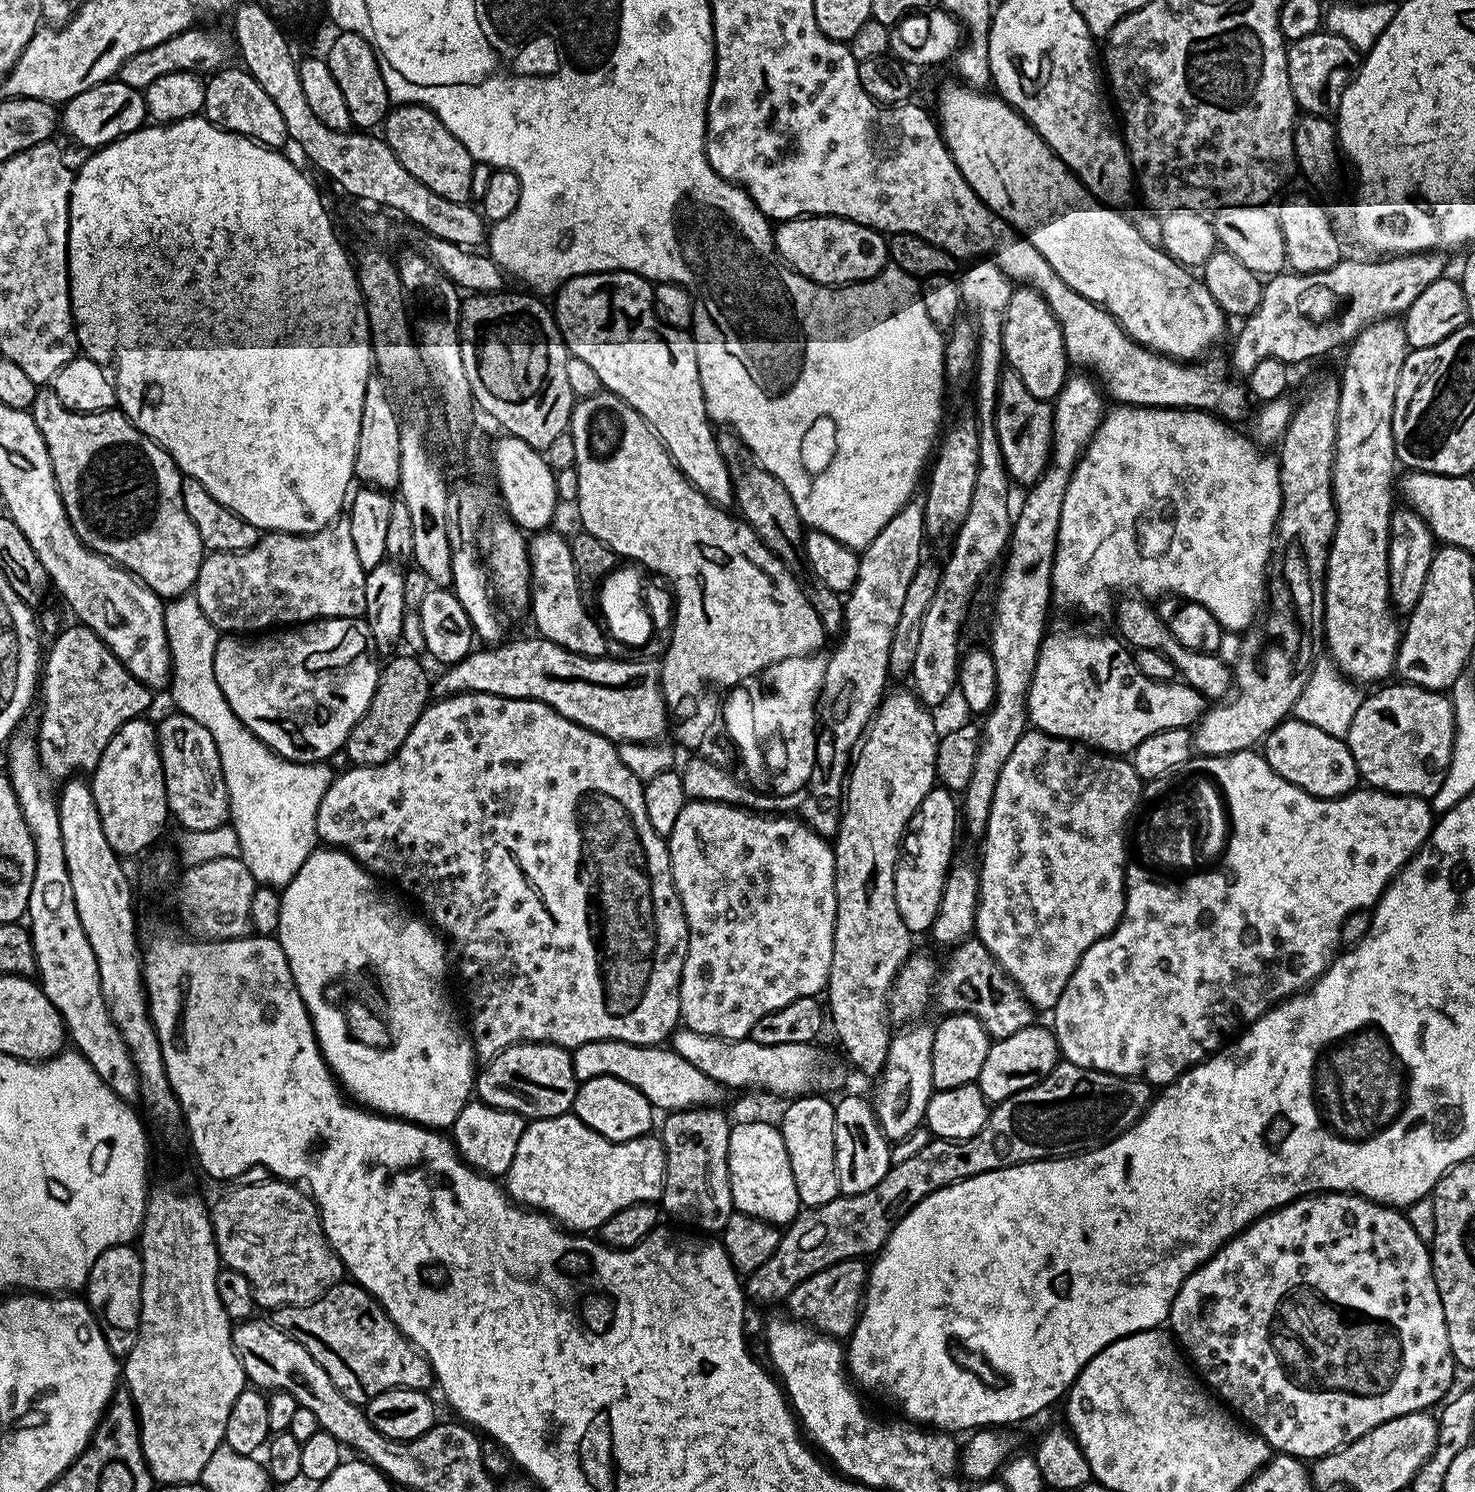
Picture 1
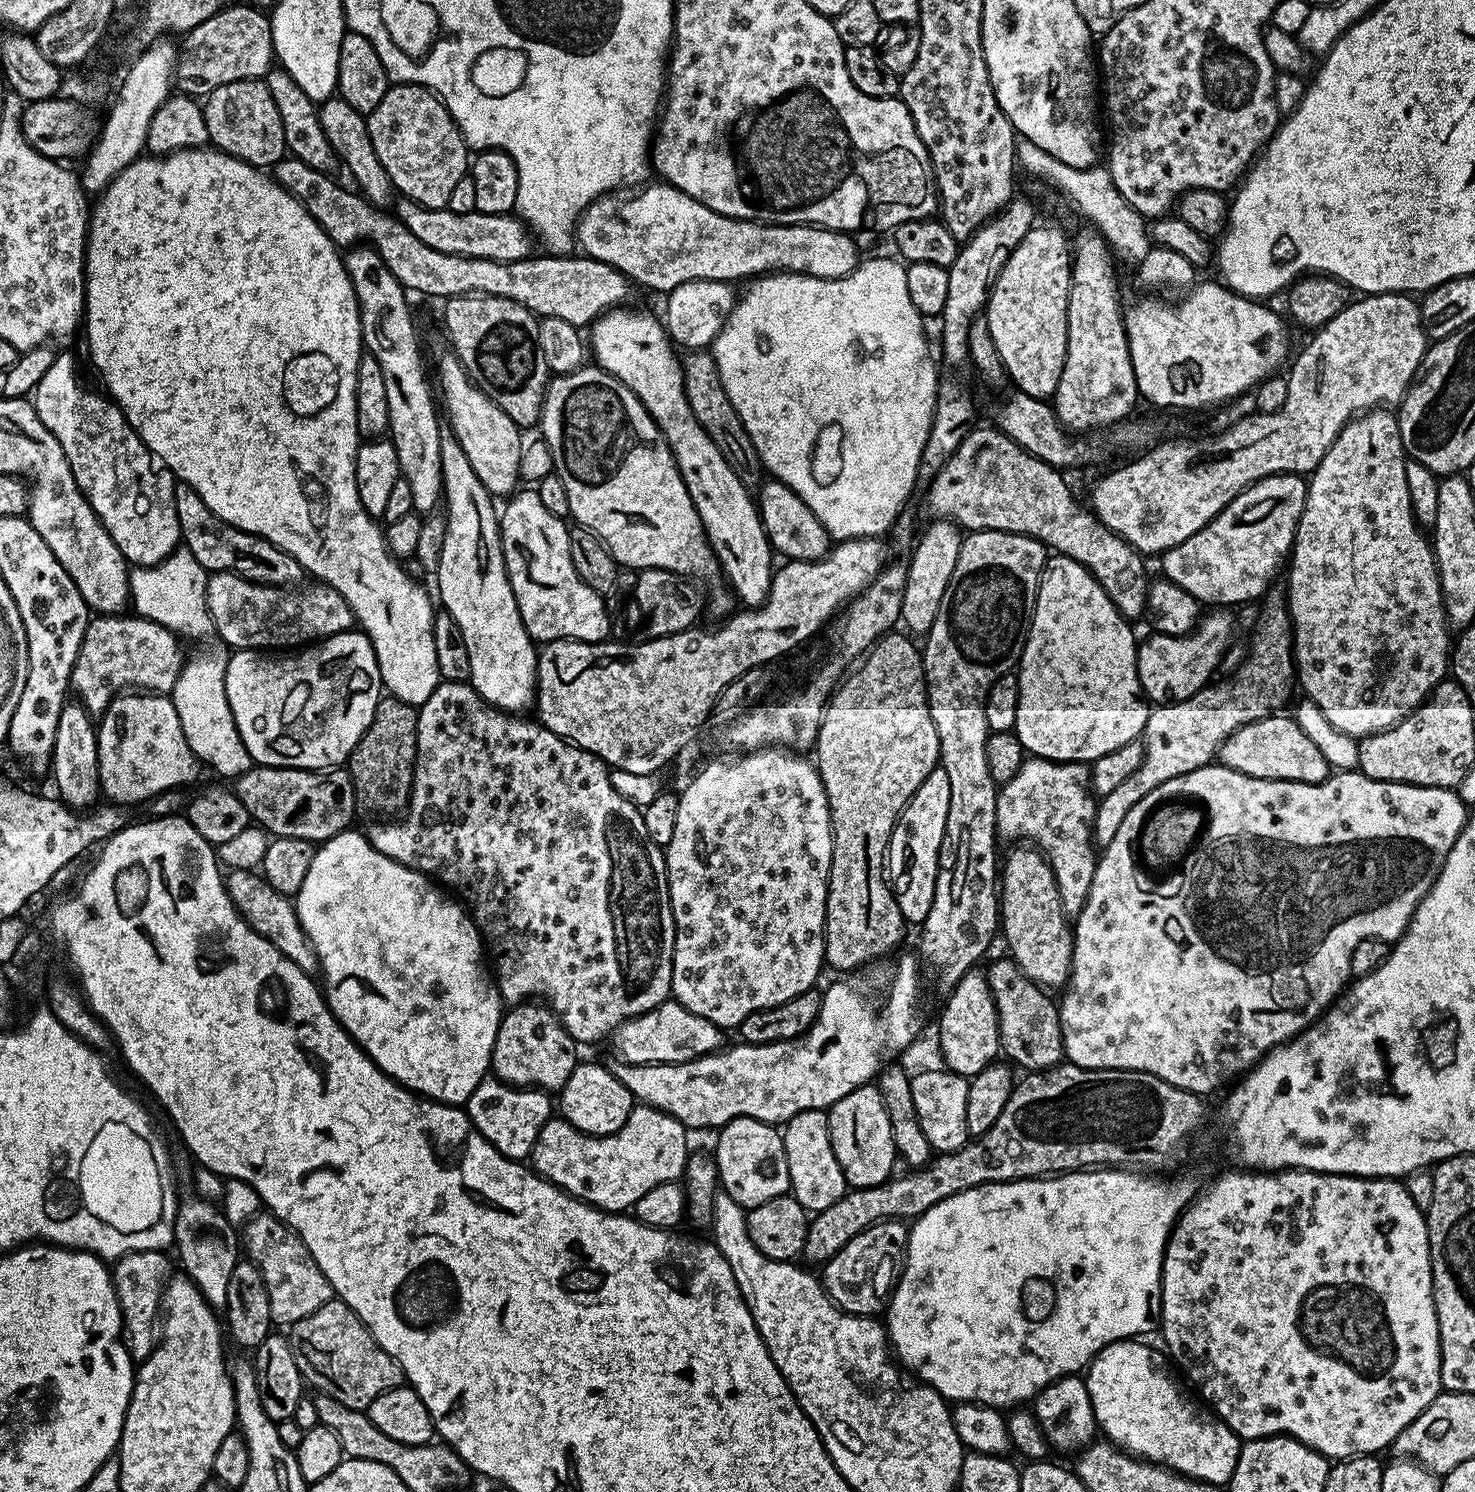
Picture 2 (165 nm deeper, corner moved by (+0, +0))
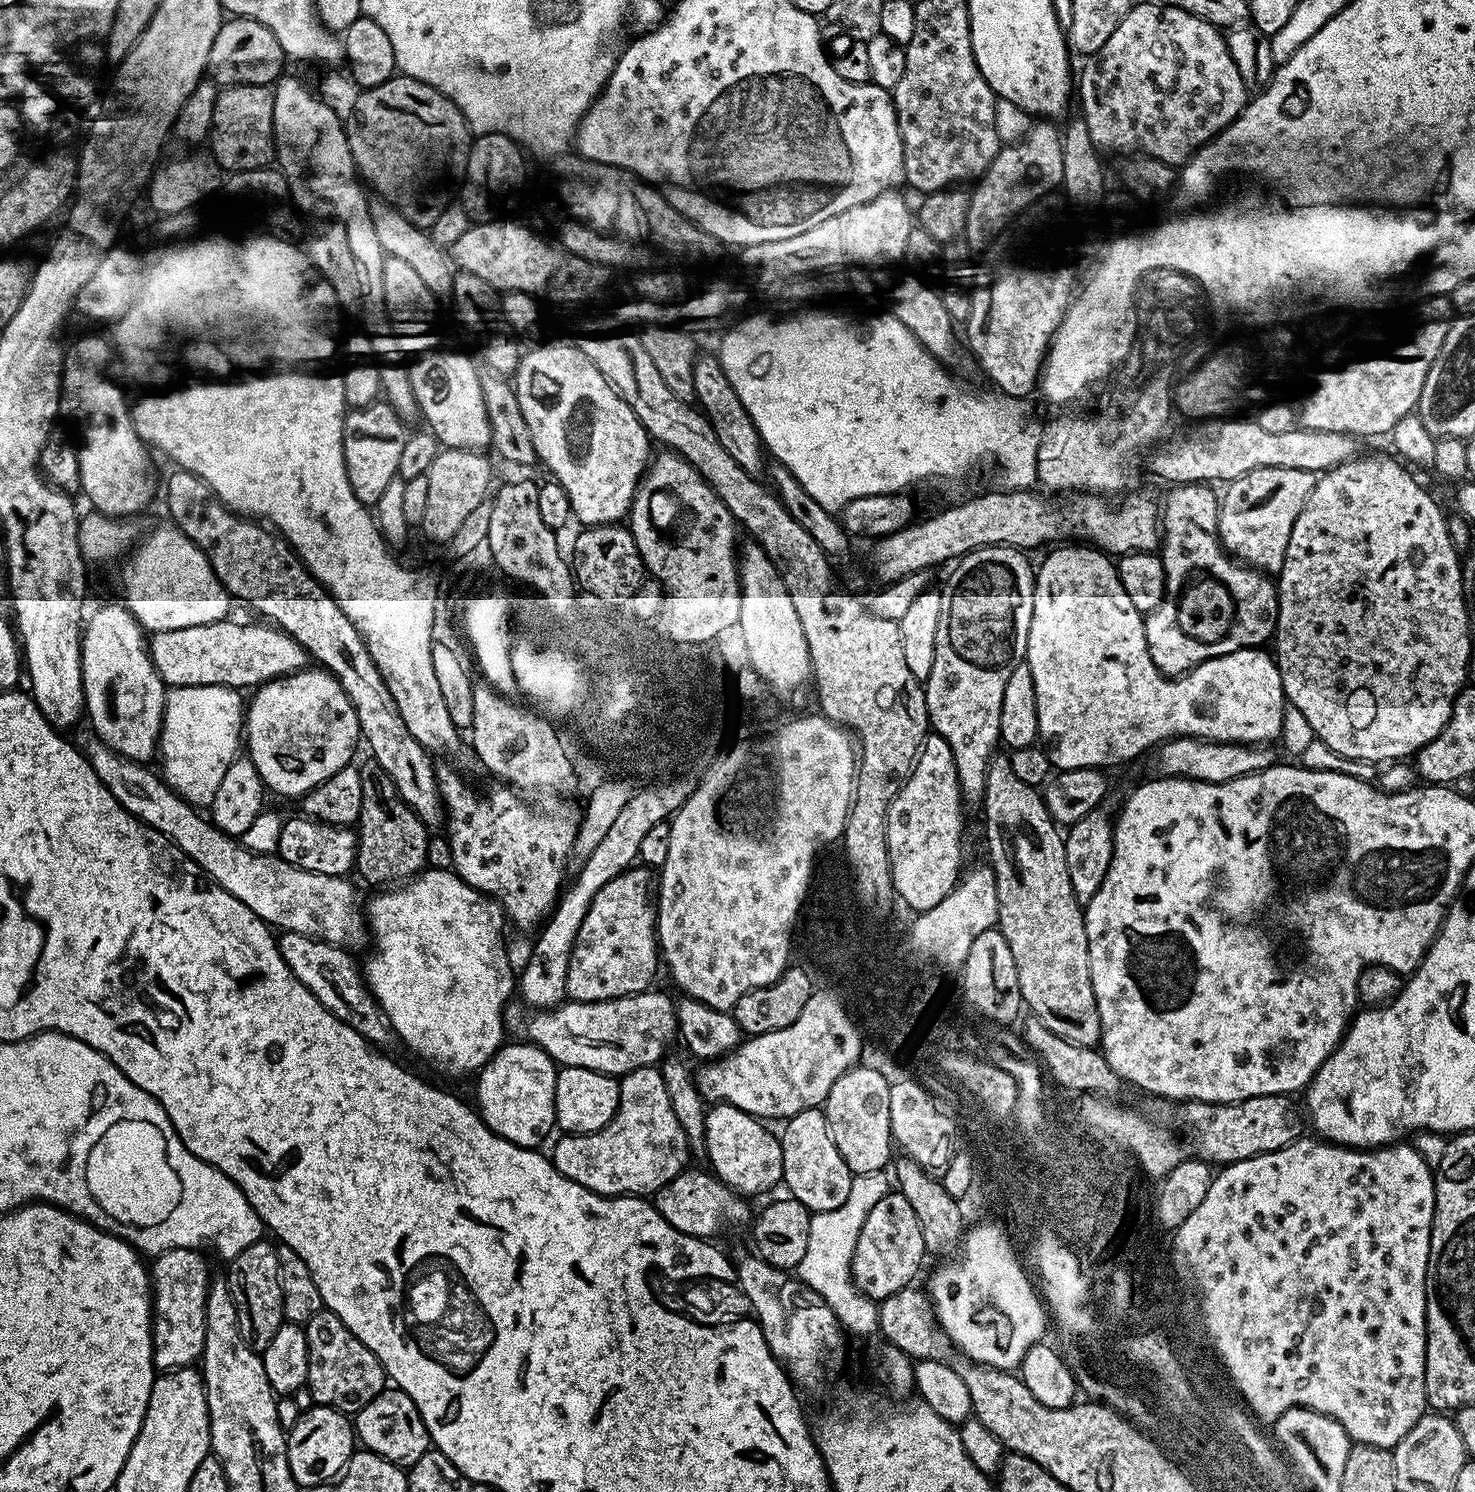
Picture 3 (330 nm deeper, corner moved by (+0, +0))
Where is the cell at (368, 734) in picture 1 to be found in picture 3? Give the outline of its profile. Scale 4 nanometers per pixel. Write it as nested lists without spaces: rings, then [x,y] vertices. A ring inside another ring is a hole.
[[[375,762],[359,765],[362,810],[358,821],[355,871],[368,884],[396,886],[424,871],[428,860],[430,829],[402,797],[390,774]],[[428,860],[428,861],[427,861]]]

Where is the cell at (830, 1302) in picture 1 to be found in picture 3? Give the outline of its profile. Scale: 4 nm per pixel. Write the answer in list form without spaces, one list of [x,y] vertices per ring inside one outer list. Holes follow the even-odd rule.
[[[890,1190],[878,1203],[858,1234],[858,1246],[854,1246],[852,1259],[852,1282],[857,1290],[873,1302],[890,1298],[898,1290],[909,1287],[924,1264],[926,1249],[922,1238],[922,1226],[918,1226],[918,1214],[914,1214],[910,1202],[899,1190]]]

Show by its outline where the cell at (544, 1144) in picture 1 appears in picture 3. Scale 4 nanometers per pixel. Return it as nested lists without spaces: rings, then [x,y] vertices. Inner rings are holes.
[[[656,1066],[635,1068],[624,1073],[620,1085],[620,1105],[606,1126],[596,1132],[564,1134],[559,1138],[561,1140],[550,1151],[552,1165],[566,1178],[578,1182],[578,1186],[586,1186],[586,1190],[600,1196],[647,1197],[669,1184],[679,1172],[685,1171],[689,1163],[687,1160],[690,1160],[688,1139],[682,1126],[678,1126],[674,1106],[670,1106],[670,1094],[666,1094],[664,1075]]]

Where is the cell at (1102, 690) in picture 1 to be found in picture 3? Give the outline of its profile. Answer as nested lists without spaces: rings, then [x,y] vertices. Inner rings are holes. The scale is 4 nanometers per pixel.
[[[1068,546],[1053,547],[1053,552],[1035,569],[1034,614],[1030,618],[1026,657],[1034,677],[1034,696],[1038,698],[1038,740],[1053,769],[1104,770],[1107,764],[1124,764],[1147,748],[1155,749],[1178,736],[1249,746],[1264,746],[1279,737],[1286,707],[1282,674],[1263,647],[1240,648],[1207,660],[1179,678],[1164,676],[1154,666],[1154,658],[1150,658],[1144,616],[1130,602],[1130,594],[1126,594],[1109,553],[1095,546],[1064,547]]]

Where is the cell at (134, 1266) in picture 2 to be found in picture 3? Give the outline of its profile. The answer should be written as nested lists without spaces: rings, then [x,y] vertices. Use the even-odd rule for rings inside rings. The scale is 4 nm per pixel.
[[[172,1248],[159,1253],[150,1264],[152,1286],[152,1362],[161,1373],[176,1368],[191,1368],[204,1355],[206,1330],[206,1294],[210,1271],[203,1251]],[[196,1360],[196,1361],[195,1361]]]

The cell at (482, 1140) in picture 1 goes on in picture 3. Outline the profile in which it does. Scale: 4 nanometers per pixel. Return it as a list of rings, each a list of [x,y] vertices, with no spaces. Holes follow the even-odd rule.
[[[531,1042],[524,1044],[505,1043],[484,1063],[476,1080],[475,1107],[480,1113],[481,1120],[494,1134],[506,1138],[523,1148],[539,1149],[540,1143],[556,1128],[556,1111],[554,1110],[554,1086],[558,1065],[551,1060],[547,1052],[542,1051]]]

